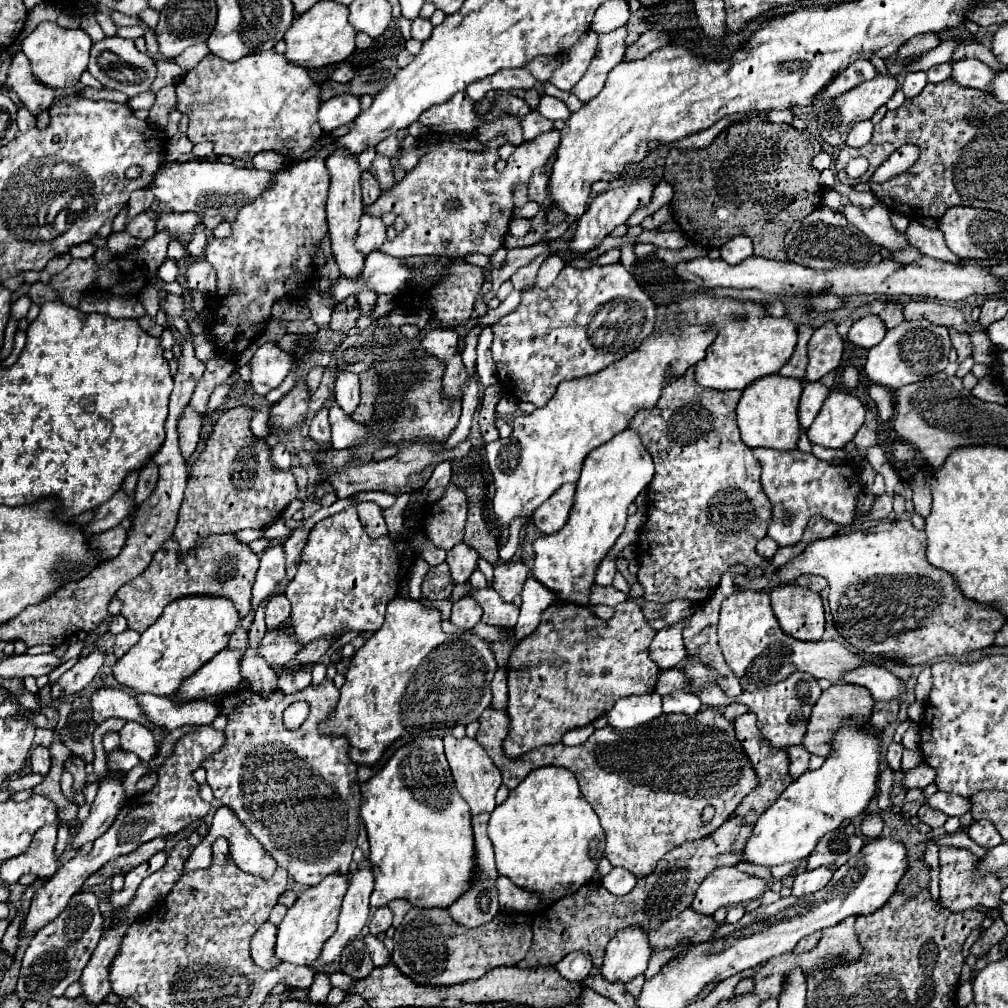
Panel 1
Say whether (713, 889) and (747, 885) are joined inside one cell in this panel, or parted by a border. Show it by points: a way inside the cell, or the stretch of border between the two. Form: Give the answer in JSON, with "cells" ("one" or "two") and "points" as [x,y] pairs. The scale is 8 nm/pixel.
{"cells":"one","points":[[730,887]]}

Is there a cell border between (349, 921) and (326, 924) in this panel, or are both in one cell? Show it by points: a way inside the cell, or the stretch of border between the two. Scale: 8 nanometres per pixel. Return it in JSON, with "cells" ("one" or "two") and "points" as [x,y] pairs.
{"cells":"two","points":[[311,967],[318,959],[324,942],[331,938],[332,934],[336,931],[342,902],[349,884]]}

